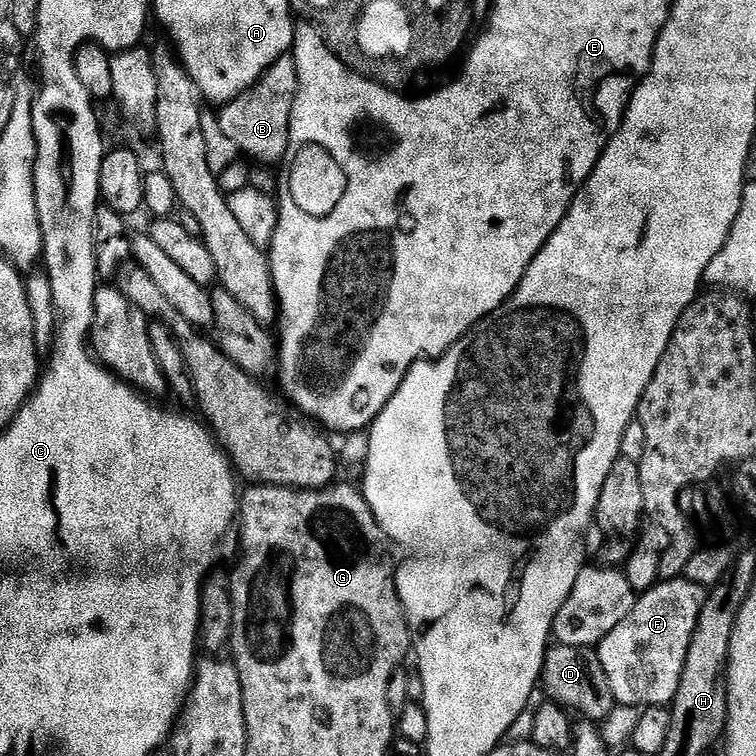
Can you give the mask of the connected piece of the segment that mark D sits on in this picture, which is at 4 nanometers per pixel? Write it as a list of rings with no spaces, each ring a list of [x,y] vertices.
[[[553,643],[549,647],[548,653],[544,656],[542,688],[548,691],[547,699],[551,703],[560,704],[563,708],[567,708],[569,713],[593,722],[606,719],[610,714],[610,710],[617,705],[614,694],[610,690],[610,682],[606,678],[606,670],[602,670],[599,651],[591,648],[579,648],[578,646]]]

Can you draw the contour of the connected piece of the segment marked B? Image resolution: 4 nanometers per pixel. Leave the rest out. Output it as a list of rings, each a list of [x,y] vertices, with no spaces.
[[[291,54],[278,58],[274,66],[270,66],[264,77],[252,88],[247,88],[238,98],[223,105],[220,112],[220,132],[232,144],[237,144],[248,156],[261,160],[261,165],[272,166],[275,162],[283,161],[288,152],[290,142],[290,114],[294,110],[294,98],[298,94],[298,66]]]

